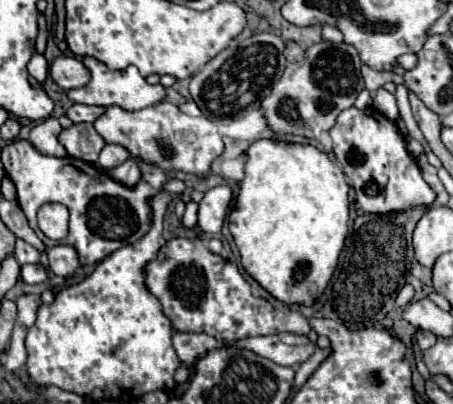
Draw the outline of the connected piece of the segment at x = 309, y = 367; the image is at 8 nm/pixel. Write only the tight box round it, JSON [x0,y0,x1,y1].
[294,349,330,387]

